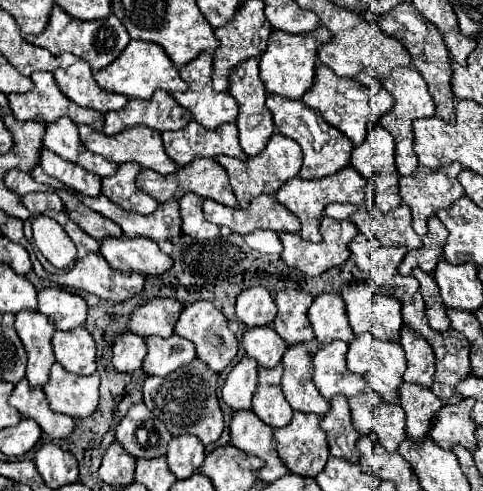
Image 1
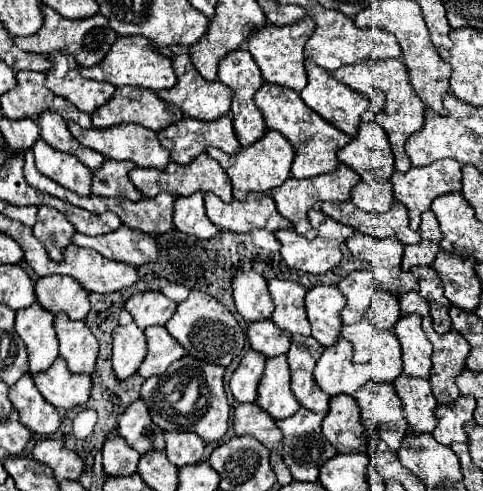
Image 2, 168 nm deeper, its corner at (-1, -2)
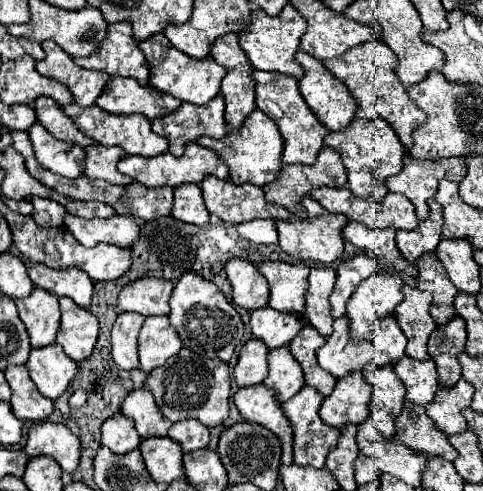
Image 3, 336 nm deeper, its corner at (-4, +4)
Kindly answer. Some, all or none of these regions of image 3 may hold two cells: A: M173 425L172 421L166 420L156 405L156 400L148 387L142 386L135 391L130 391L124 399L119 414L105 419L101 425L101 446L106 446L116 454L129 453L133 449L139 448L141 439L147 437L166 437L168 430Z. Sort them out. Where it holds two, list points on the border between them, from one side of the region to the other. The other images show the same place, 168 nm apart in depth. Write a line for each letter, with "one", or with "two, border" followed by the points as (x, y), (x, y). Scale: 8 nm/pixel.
A: two, border (119, 414), (122, 413), (133, 421), (134, 428), (141, 438)

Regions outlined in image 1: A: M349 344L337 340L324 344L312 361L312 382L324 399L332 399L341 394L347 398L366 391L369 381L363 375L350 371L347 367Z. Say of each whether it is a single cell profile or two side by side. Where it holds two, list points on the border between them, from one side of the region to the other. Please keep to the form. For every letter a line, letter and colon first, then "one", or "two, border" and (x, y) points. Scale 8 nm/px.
A: one

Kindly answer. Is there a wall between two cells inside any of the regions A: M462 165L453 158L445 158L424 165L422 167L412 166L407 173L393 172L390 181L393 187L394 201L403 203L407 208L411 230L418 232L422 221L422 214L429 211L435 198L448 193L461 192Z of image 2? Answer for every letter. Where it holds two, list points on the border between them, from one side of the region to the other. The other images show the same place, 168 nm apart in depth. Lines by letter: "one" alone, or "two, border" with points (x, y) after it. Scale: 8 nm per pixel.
A: one

